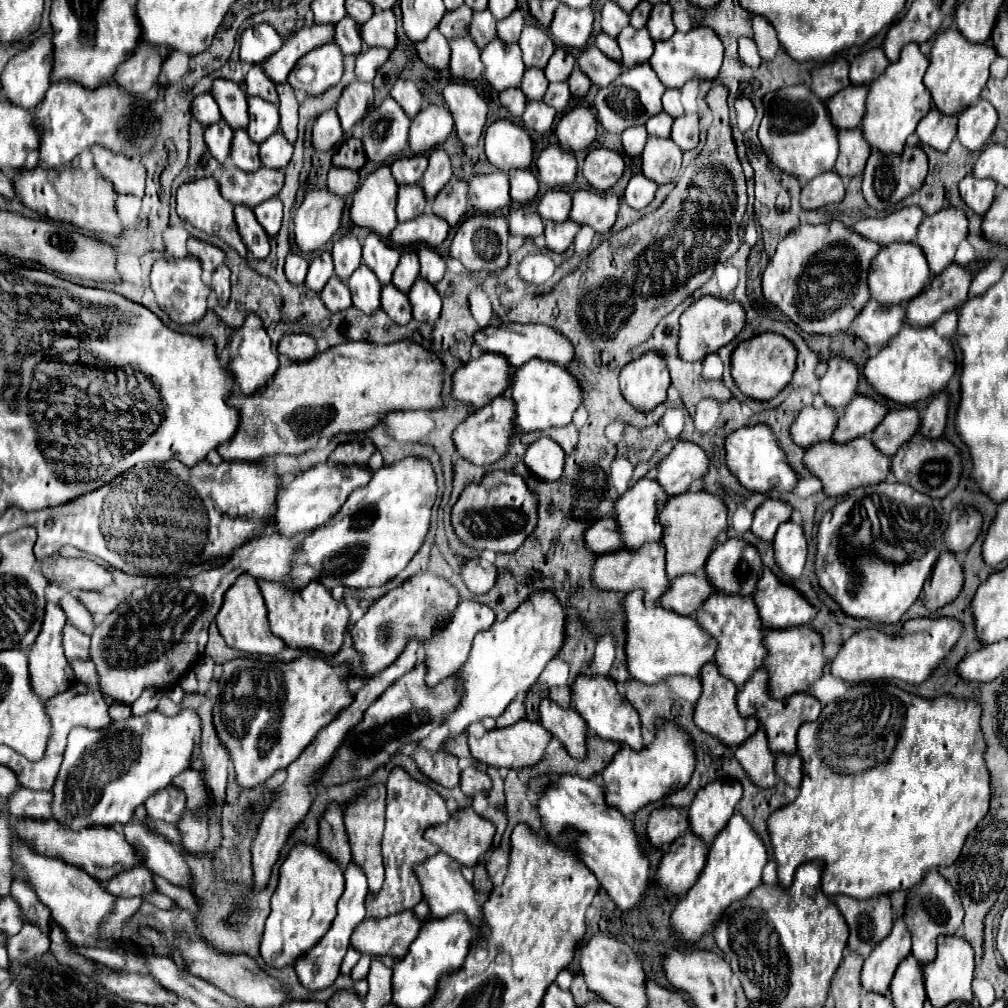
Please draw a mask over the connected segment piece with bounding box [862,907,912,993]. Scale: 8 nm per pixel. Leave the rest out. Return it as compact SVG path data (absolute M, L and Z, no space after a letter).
M902 907L898 911L898 917L894 919L890 935L884 941L880 941L876 949L872 949L872 953L866 957L862 967L862 987L866 991L886 993L898 963L910 953L910 949L912 939L904 923L904 907Z

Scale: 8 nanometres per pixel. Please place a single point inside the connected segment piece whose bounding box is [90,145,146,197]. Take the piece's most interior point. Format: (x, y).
(127, 176)

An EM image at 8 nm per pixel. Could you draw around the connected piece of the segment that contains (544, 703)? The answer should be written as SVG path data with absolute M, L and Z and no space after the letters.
M544 697L540 701L540 723L566 745L572 757L582 759L586 755L586 721L580 717L578 711L562 709L550 697Z

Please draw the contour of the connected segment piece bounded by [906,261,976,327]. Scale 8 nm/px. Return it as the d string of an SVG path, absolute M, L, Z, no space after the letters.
M952 263L948 265L940 275L932 277L932 283L920 293L920 297L914 297L906 305L906 319L912 325L932 325L944 311L958 309L968 299L968 289L972 285L976 271Z

